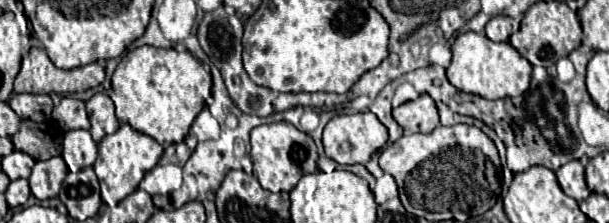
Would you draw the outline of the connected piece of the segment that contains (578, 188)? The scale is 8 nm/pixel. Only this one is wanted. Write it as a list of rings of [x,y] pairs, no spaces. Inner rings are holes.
[[[571,160],[571,162],[567,162],[565,166],[561,166],[557,172],[557,180],[559,180],[559,186],[561,186],[561,190],[567,194],[567,196],[571,196],[571,198],[575,198],[575,200],[585,200],[591,192],[589,192],[589,188],[587,188],[587,184],[585,184],[585,174],[583,174],[583,164],[579,162],[579,160]]]

